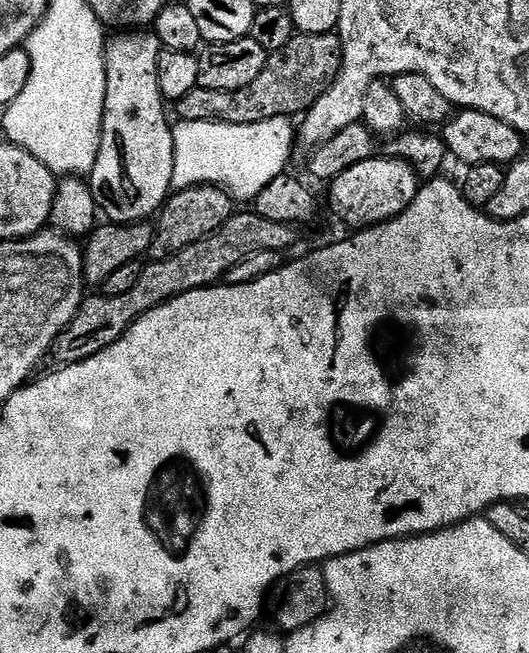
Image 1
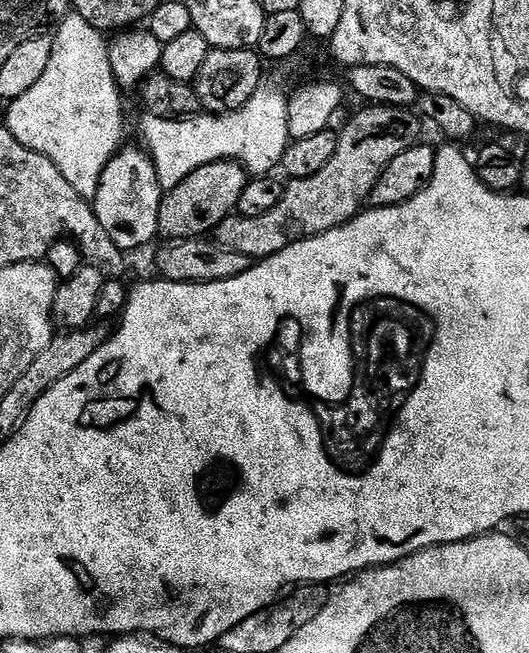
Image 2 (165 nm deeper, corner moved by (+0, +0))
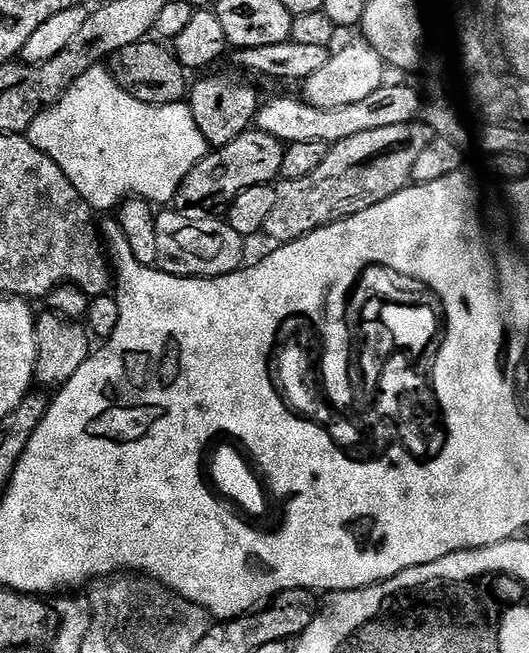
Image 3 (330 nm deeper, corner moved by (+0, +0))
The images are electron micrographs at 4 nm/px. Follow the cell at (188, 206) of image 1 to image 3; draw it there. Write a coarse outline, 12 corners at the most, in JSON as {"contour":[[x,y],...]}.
{"contour":[[249,130],[209,151],[175,203],[216,210],[280,176],[285,145]]}

